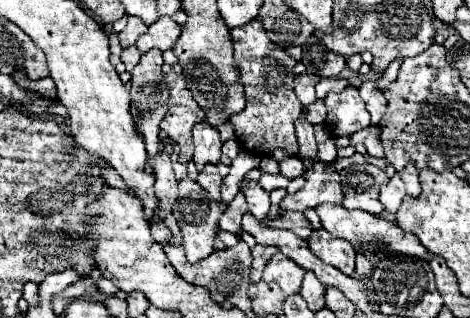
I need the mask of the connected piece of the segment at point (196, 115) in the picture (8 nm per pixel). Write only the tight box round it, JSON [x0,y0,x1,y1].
[160,78,204,162]

